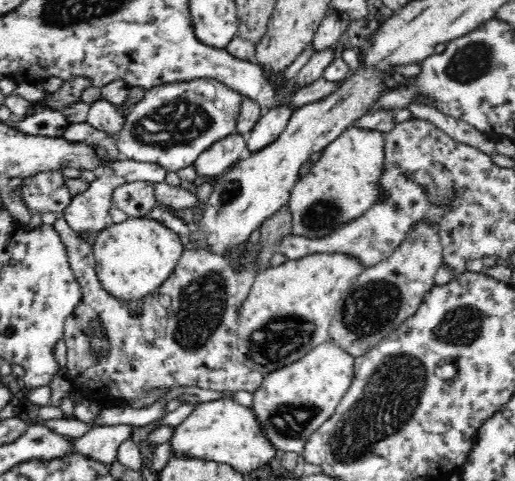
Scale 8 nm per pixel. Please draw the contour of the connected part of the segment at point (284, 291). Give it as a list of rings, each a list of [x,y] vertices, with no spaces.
[[[336,252],[307,255],[297,260],[288,260],[274,269],[267,268],[260,271],[238,313],[236,353],[240,356],[240,360],[248,368],[266,376],[277,369],[284,368],[285,365],[293,364],[324,341],[329,342],[328,329],[337,312],[337,303],[365,269],[366,266],[360,258],[352,254]]]

